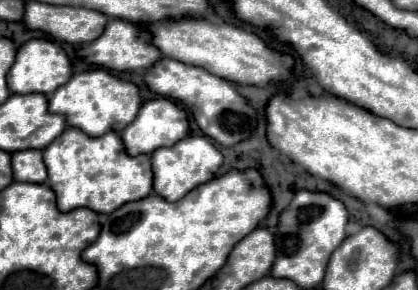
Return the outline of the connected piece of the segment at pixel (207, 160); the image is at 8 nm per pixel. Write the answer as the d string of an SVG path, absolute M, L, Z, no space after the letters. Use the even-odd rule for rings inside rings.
M187 136L179 140L175 146L157 148L151 154L151 162L153 162L153 190L165 200L177 202L195 186L211 180L221 168L223 156L207 136Z

